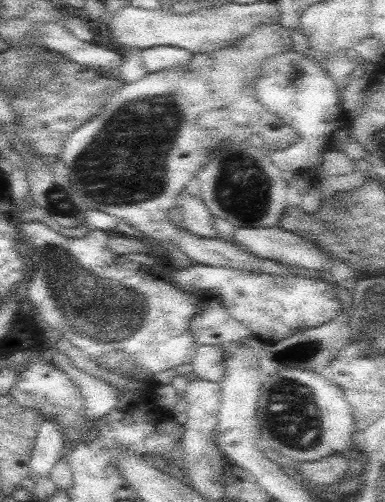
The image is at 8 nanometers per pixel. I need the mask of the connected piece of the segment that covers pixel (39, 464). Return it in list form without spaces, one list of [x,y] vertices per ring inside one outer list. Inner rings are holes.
[[[44,419],[40,426],[30,465],[30,478],[51,476],[56,463],[63,457],[67,433],[55,419]]]

